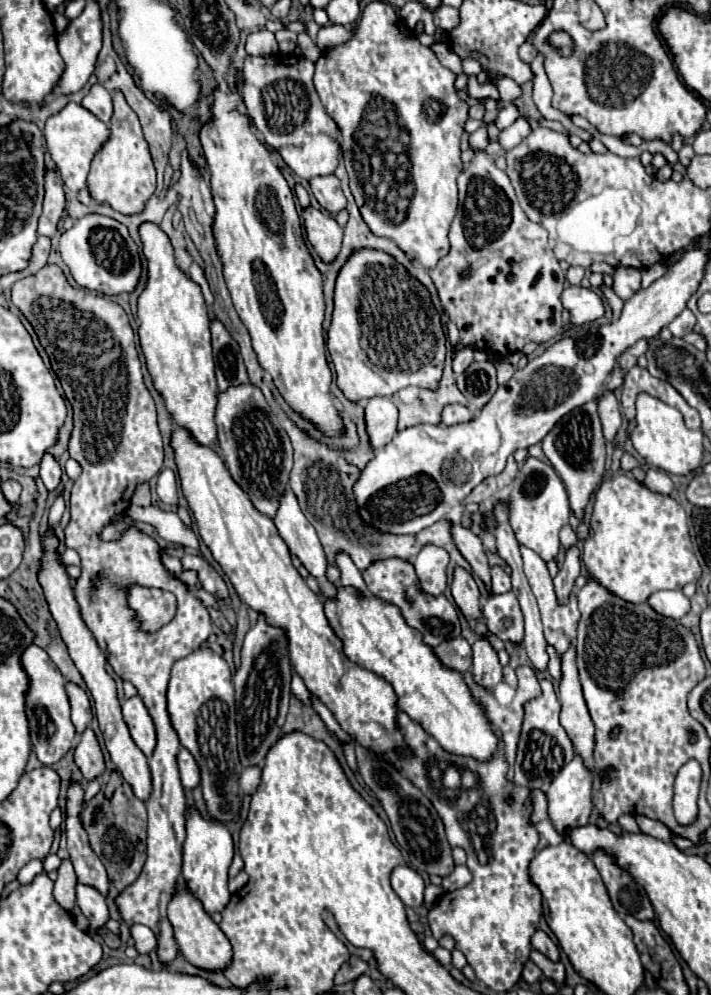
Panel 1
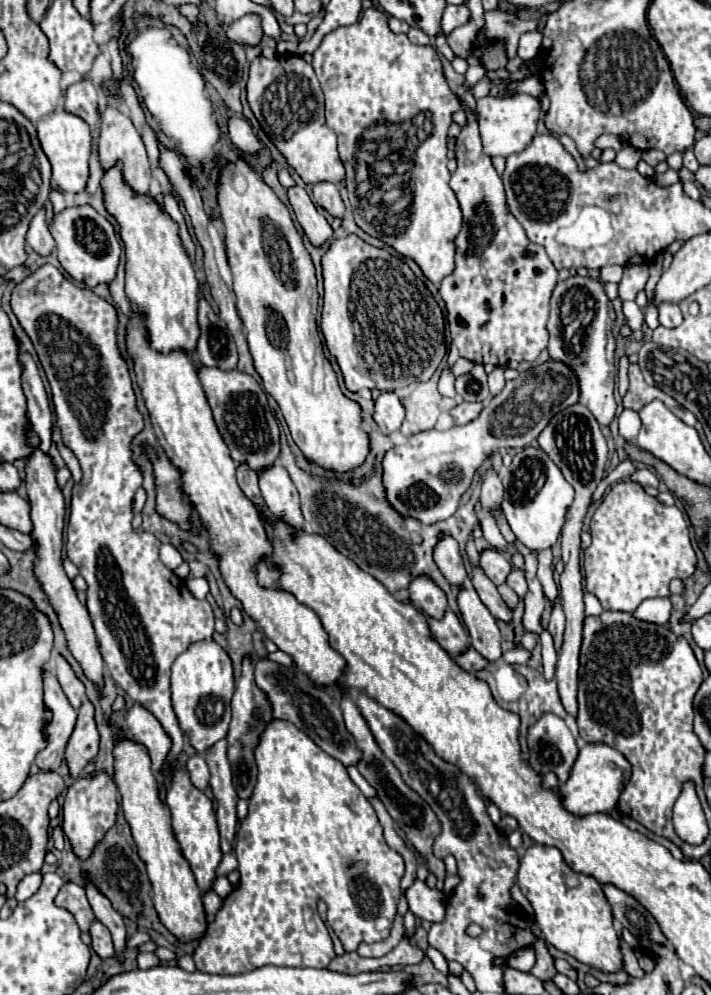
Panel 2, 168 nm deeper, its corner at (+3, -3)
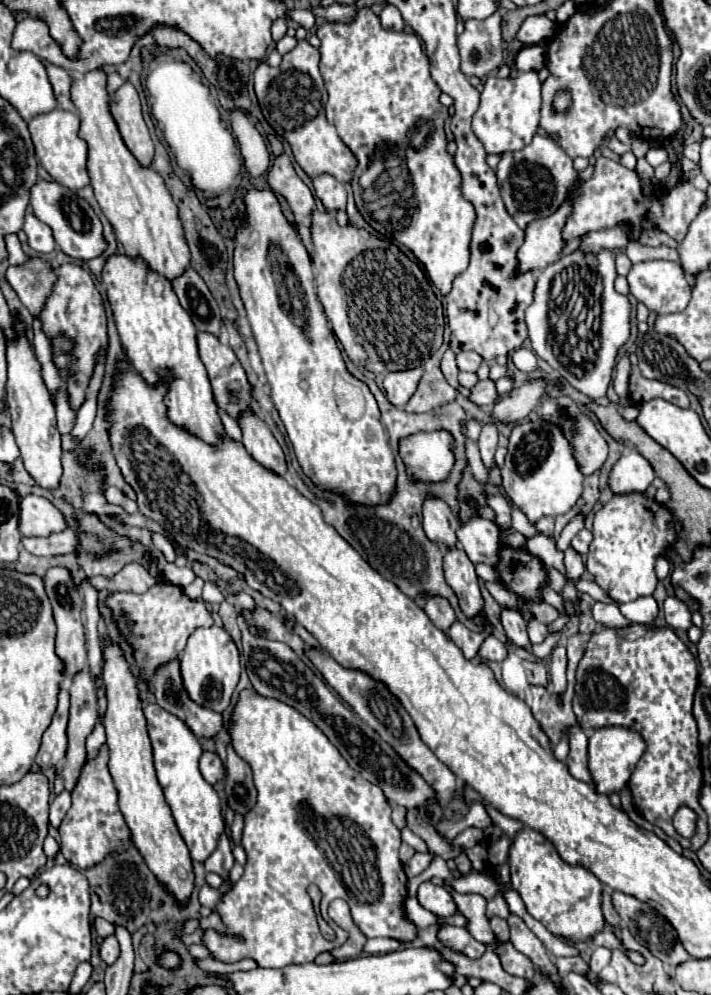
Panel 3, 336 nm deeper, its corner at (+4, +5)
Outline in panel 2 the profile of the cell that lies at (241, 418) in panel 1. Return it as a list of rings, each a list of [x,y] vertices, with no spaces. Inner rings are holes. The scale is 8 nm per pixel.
[[[200,366],[198,376],[208,396],[216,426],[224,442],[228,444],[232,458],[238,464],[248,462],[256,472],[260,472],[266,466],[272,466],[280,454],[280,440],[278,440],[278,424],[274,420],[274,414],[270,412],[266,392],[262,390],[262,386],[250,374],[240,372],[236,368],[224,372],[218,368]]]

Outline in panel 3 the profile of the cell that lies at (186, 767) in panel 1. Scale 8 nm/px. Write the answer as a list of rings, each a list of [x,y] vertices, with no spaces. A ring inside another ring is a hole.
[[[203,752],[201,758],[199,758],[199,770],[203,774],[203,778],[209,782],[209,784],[215,784],[219,780],[225,778],[225,770],[223,770],[223,764],[219,760],[219,756],[215,752]]]

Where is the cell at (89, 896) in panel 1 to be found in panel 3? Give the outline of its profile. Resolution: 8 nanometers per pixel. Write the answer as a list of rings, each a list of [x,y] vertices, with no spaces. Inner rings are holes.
[[[107,936],[103,942],[101,942],[101,950],[99,950],[101,958],[107,962],[107,964],[113,964],[117,960],[117,954],[119,954],[119,942],[115,936]]]

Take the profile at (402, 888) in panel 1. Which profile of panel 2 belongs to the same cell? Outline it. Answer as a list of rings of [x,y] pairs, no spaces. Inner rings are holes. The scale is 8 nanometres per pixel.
[[[416,880],[408,892],[408,906],[410,910],[420,918],[428,922],[442,922],[444,918],[444,906],[446,906],[446,896],[438,892],[436,888],[428,888],[426,882]]]

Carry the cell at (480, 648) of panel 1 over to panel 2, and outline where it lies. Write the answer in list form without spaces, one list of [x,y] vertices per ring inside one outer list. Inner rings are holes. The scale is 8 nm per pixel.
[[[466,580],[458,590],[458,608],[462,614],[462,622],[470,632],[470,644],[488,662],[500,660],[502,650],[500,650],[500,630],[496,618],[482,604],[470,580]]]

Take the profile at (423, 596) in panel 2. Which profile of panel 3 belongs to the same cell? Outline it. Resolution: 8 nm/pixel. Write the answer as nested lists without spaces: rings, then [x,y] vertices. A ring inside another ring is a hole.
[[[425,596],[423,610],[439,630],[447,630],[455,622],[455,612],[443,596]]]

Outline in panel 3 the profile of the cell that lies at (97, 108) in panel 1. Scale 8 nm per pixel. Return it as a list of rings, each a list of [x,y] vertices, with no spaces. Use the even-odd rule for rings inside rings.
[[[45,62],[47,66],[47,74],[49,74],[49,80],[53,84],[53,92],[55,92],[55,98],[57,98],[57,104],[61,104],[63,110],[69,110],[69,112],[77,112],[75,104],[71,102],[71,84],[73,84],[73,76],[71,72],[67,72],[65,68],[61,66],[53,66],[49,62]]]

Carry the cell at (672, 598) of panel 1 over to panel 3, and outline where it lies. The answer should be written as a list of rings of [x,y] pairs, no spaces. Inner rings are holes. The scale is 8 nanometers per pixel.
[[[641,596],[633,602],[621,604],[619,610],[625,618],[629,618],[629,622],[635,622],[635,624],[651,624],[659,612],[653,596]]]

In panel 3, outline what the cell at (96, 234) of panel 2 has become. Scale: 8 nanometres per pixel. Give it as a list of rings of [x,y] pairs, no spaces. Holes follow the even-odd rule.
[[[39,180],[37,186],[33,186],[33,190],[31,190],[31,206],[33,206],[35,216],[41,222],[47,222],[47,226],[53,230],[53,238],[55,238],[57,246],[67,256],[81,260],[81,262],[89,262],[107,250],[101,220],[97,218],[93,208],[83,198],[79,198],[73,190],[57,184],[57,182]]]

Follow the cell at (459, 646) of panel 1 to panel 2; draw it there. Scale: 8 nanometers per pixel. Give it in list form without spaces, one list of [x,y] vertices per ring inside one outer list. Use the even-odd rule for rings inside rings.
[[[472,646],[462,654],[462,656],[458,656],[458,658],[454,658],[456,662],[458,662],[458,666],[460,668],[464,668],[466,672],[470,672],[470,674],[476,674],[478,670],[482,670],[482,668],[488,668],[490,666],[490,662],[486,662],[486,658],[482,658],[482,654],[478,654]]]

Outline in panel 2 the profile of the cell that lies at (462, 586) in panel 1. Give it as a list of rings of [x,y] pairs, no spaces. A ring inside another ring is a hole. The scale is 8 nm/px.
[[[440,534],[438,538],[434,546],[434,562],[440,568],[440,572],[446,576],[446,580],[452,582],[452,586],[456,588],[460,588],[462,582],[468,578],[458,550],[458,542],[448,534]]]

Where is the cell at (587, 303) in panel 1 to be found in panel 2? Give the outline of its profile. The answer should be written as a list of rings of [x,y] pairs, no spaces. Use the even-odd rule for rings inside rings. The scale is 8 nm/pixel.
[[[570,276],[566,280],[558,280],[552,298],[550,298],[550,316],[546,322],[546,330],[550,334],[548,354],[552,360],[566,362],[578,374],[580,384],[580,404],[586,406],[600,424],[608,426],[616,414],[614,402],[614,322],[616,312],[604,292],[604,282],[600,278],[588,276]]]

